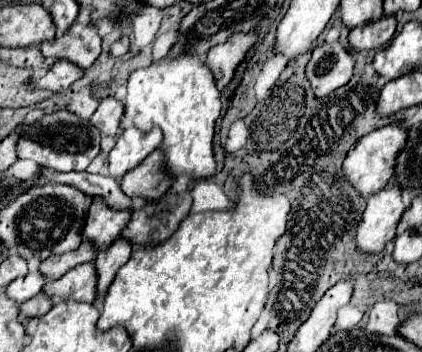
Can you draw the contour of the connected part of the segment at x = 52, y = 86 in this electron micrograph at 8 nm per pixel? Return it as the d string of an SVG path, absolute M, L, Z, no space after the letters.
M59 59L53 69L49 69L43 77L35 79L35 85L39 89L49 89L53 93L59 93L59 91L65 91L71 83L75 83L77 79L83 77L83 69L77 67L75 63L67 61L67 59Z

